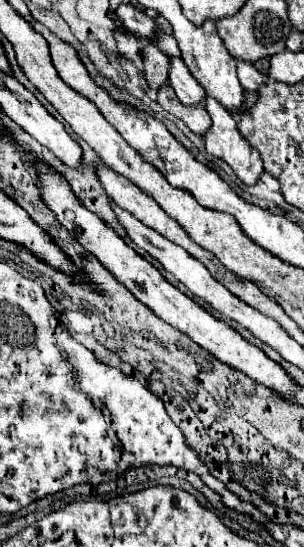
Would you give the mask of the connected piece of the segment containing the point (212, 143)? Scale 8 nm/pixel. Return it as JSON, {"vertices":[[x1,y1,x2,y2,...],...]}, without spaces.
{"vertices":[[208,96,206,112,212,118,212,126,204,136,206,152,224,160,244,184,254,186,264,172,258,152,238,134,234,118,218,100]]}

